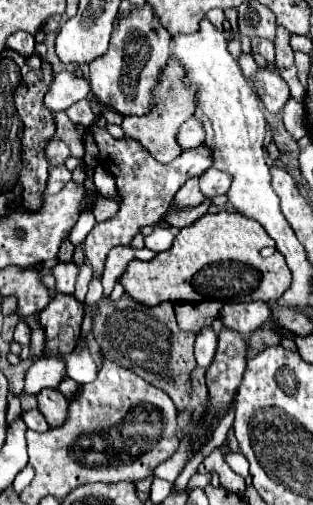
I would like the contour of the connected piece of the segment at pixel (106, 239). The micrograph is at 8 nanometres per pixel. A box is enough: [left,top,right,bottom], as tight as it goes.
[84,125,212,277]

